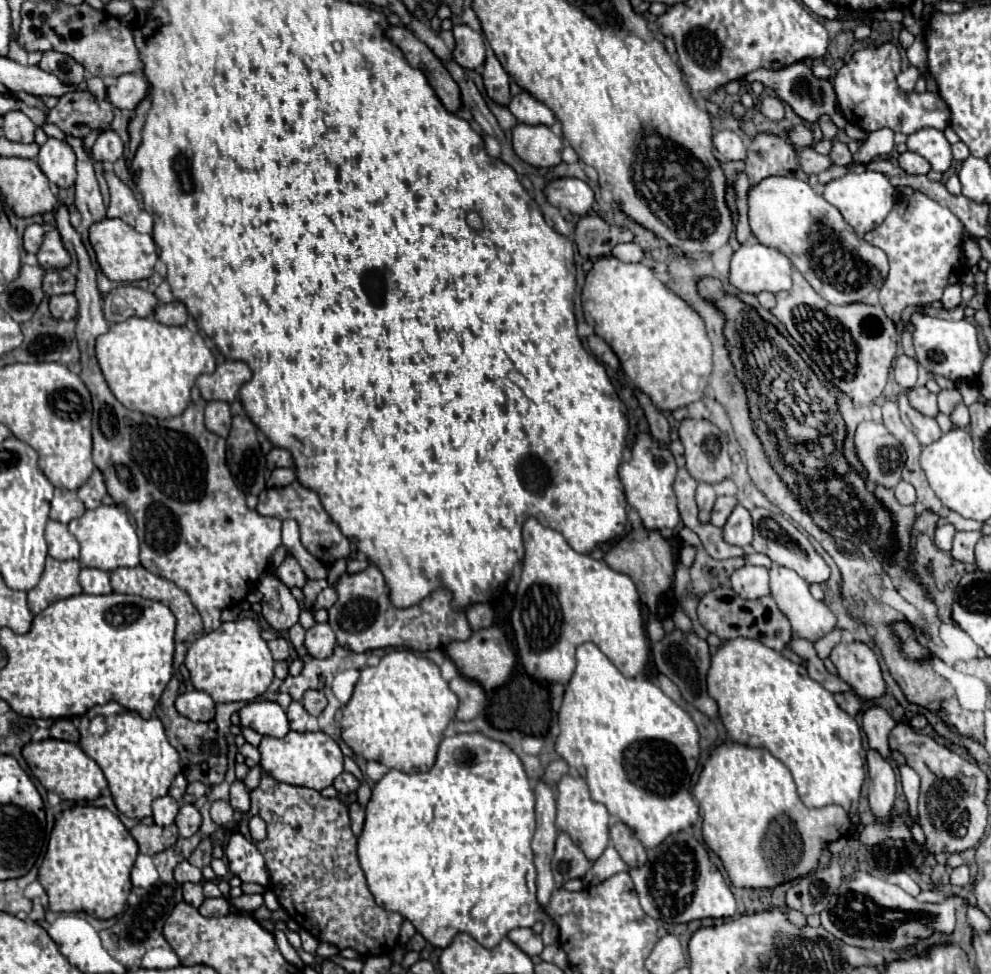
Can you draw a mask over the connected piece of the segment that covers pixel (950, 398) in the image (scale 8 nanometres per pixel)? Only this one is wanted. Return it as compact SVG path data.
M942 390L938 394L938 406L940 406L940 412L942 414L952 414L954 406L958 406L962 402L962 394L958 390Z

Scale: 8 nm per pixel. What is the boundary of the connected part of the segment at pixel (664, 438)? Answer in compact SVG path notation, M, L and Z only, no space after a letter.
M634 390L634 396L638 398L644 414L646 414L646 420L648 420L648 426L650 426L650 432L656 440L660 442L670 442L668 438L668 432L670 432L670 424L668 424L668 418L664 412L660 412L658 408L654 408L650 396L646 396L642 390Z

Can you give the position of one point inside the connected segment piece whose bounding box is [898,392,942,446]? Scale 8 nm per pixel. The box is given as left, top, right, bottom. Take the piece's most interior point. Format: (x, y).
(926, 430)

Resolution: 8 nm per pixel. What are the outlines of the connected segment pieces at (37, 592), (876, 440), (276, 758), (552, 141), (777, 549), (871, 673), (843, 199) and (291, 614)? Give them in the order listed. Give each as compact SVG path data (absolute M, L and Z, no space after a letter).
M46 558L46 570L40 578L40 582L28 592L28 606L32 614L42 612L48 608L48 604L70 598L82 592L82 586L78 584L78 574L80 574L80 564L78 560L54 560Z
M862 422L854 434L856 456L866 468L868 482L894 488L900 482L900 472L906 462L902 444L876 422Z
M290 730L284 738L264 736L260 746L260 766L272 774L278 782L306 786L312 790L324 790L334 784L334 778L344 772L344 756L340 746L324 732L294 732Z
M516 124L516 128L512 130L512 146L514 146L514 152L518 154L518 158L522 158L524 162L528 162L530 166L536 166L536 168L552 168L562 162L560 152L564 148L564 142L552 132L552 128L542 126L542 124L538 124L538 126Z
M754 508L752 510L752 520L754 520L754 540L752 548L756 552L766 554L772 562L780 566L792 568L796 574L800 574L808 584L824 584L830 578L830 568L822 560L822 556L814 550L806 534L802 534L790 520L786 520L782 514L770 512L766 508Z
M840 642L832 648L830 660L838 676L848 682L864 700L874 700L884 694L884 678L878 656L864 642Z
M854 170L838 180L828 182L824 188L824 198L840 210L844 220L856 230L858 236L864 236L866 232L878 228L886 220L896 202L896 188L890 184L890 178L886 178L886 174L882 172Z
M272 572L262 574L258 580L258 590L262 592L262 616L276 630L288 630L298 622L300 606L290 594L290 588L274 578Z

